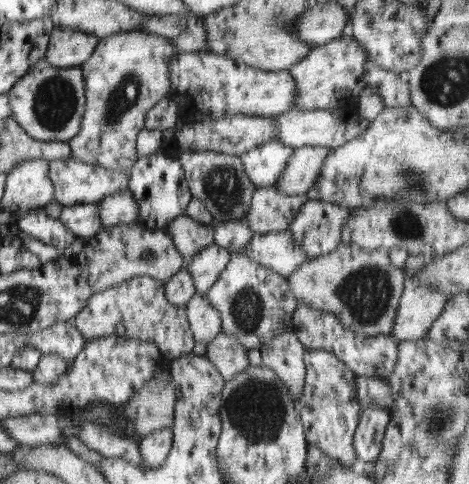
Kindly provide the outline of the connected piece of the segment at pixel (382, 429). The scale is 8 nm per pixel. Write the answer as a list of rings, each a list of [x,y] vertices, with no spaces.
[[[372,405],[361,412],[361,419],[353,436],[357,458],[364,462],[374,462],[378,458],[390,419],[390,411],[380,406]]]

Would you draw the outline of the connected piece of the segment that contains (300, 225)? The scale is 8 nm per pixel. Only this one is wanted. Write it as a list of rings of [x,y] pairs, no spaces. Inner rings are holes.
[[[307,201],[289,230],[294,242],[307,259],[329,254],[336,250],[342,241],[342,229],[350,217],[350,207],[340,207],[323,201]]]

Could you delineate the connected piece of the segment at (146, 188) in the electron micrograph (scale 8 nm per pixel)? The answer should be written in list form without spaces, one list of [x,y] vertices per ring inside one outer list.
[[[163,147],[148,156],[138,158],[131,168],[128,190],[137,198],[138,219],[135,223],[148,230],[165,229],[170,221],[185,215],[187,205],[192,199],[179,157],[169,155]]]

